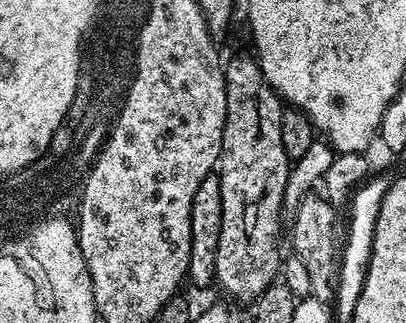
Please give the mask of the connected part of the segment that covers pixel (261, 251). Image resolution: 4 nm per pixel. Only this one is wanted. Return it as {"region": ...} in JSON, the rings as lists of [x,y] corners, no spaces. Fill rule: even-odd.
{"region":[[[253,54],[234,55],[225,60],[226,73],[226,116],[222,130],[222,157],[216,168],[220,181],[220,205],[222,220],[220,221],[220,245],[216,249],[217,286],[222,286],[234,299],[252,301],[268,285],[275,282],[280,271],[278,259],[278,234],[283,234],[282,214],[284,208],[284,189],[288,185],[288,177],[292,161],[288,153],[284,153],[284,137],[280,137],[282,124],[283,100],[277,91],[270,87],[264,77],[257,58]]]}

